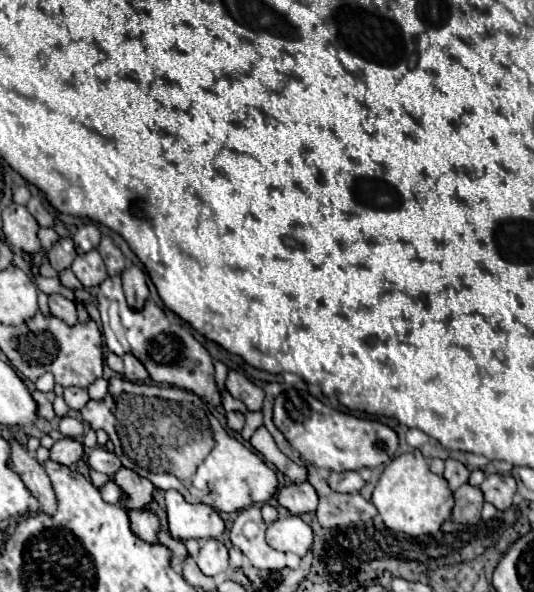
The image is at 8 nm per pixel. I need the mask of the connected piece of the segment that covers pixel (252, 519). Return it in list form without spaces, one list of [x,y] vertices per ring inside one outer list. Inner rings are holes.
[[[250,506],[238,512],[230,530],[230,540],[244,552],[252,566],[260,570],[282,570],[286,566],[286,554],[270,548],[264,540],[264,532],[266,524],[262,520],[260,506]]]

